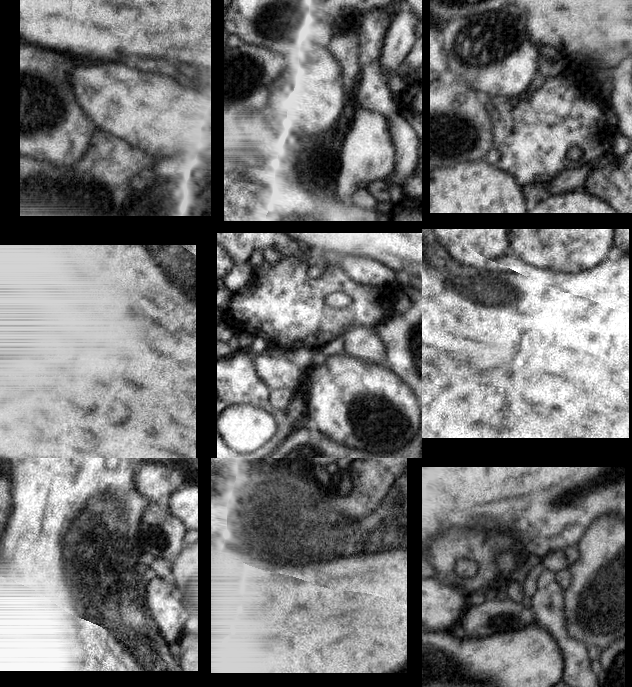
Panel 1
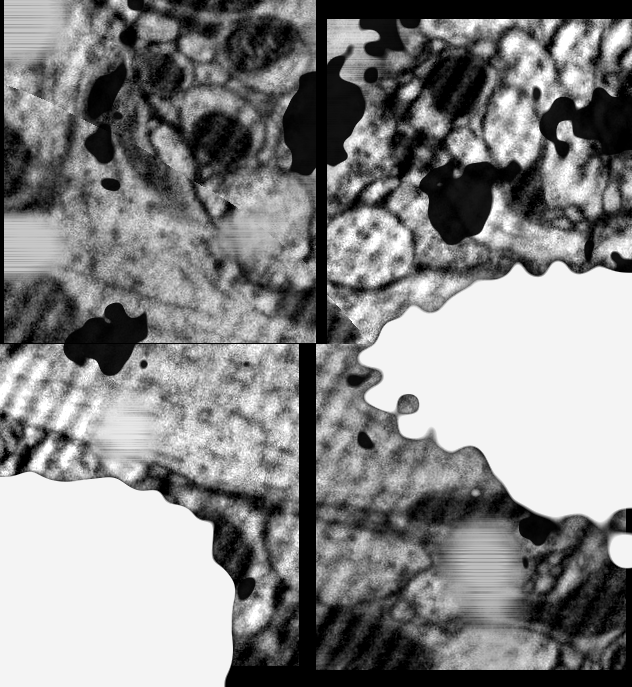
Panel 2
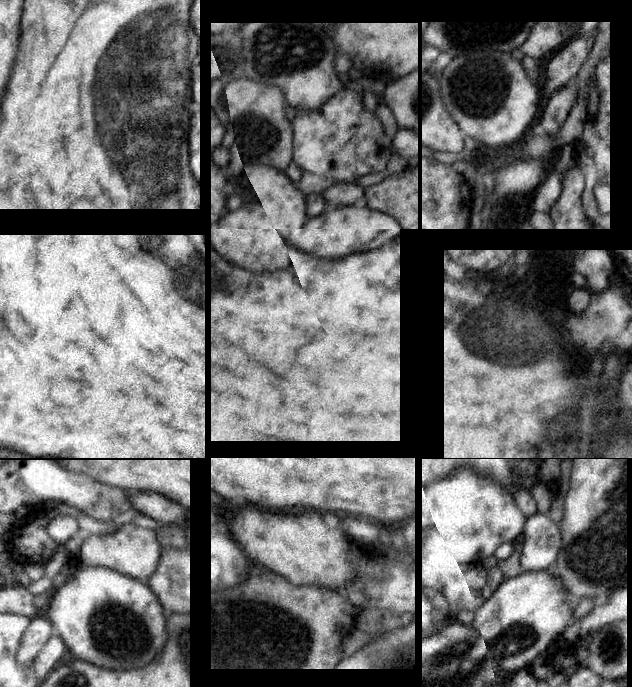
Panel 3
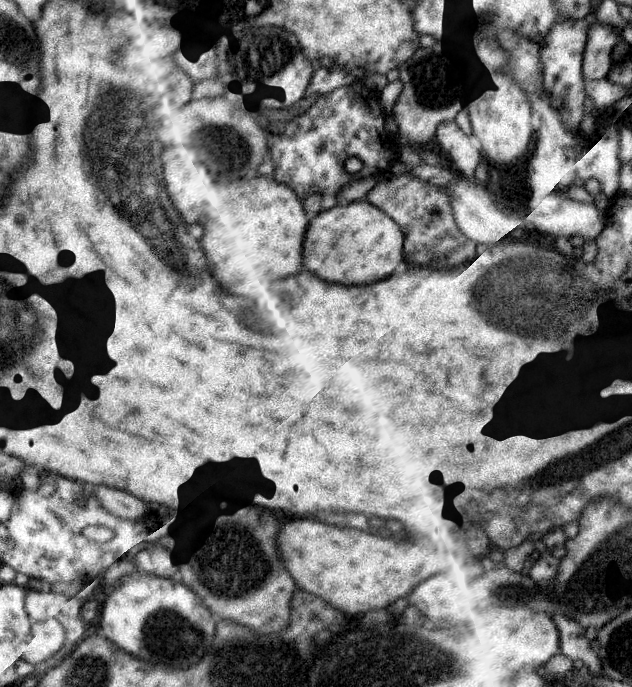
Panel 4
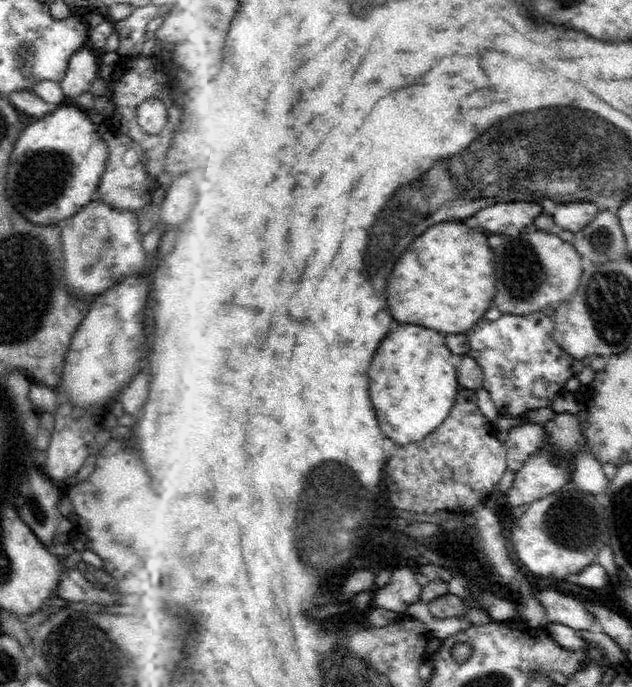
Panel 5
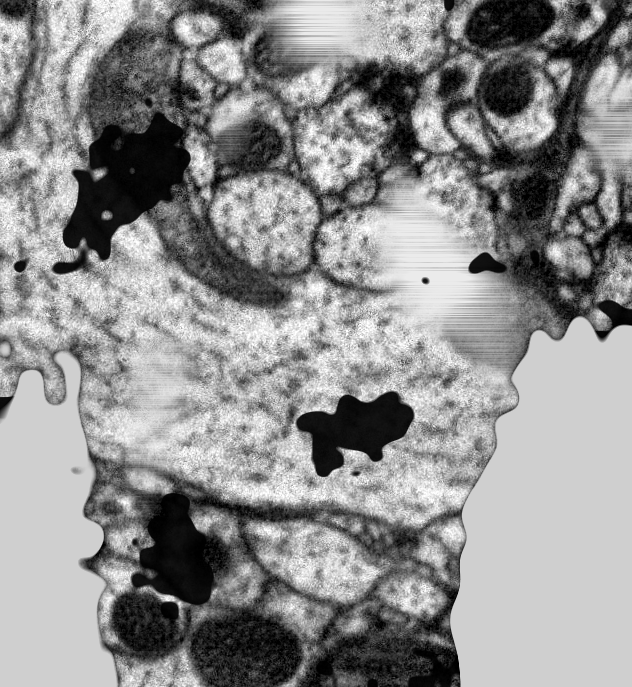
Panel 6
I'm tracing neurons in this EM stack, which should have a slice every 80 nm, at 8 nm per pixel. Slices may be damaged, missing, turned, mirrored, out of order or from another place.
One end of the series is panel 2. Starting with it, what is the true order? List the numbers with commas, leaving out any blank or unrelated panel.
2, 4, 1, 6, 5, 3

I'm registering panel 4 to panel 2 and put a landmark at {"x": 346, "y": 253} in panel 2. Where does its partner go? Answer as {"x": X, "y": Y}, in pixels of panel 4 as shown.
{"x": 333, "y": 246}

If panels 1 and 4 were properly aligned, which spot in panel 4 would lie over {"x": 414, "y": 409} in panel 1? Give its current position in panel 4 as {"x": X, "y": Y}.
{"x": 205, "y": 617}

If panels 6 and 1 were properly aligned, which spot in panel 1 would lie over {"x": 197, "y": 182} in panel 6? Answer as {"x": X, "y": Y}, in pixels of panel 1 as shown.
{"x": 167, "y": 629}

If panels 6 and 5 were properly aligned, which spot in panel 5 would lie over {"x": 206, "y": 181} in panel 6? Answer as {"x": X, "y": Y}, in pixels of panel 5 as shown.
{"x": 479, "y": 220}

